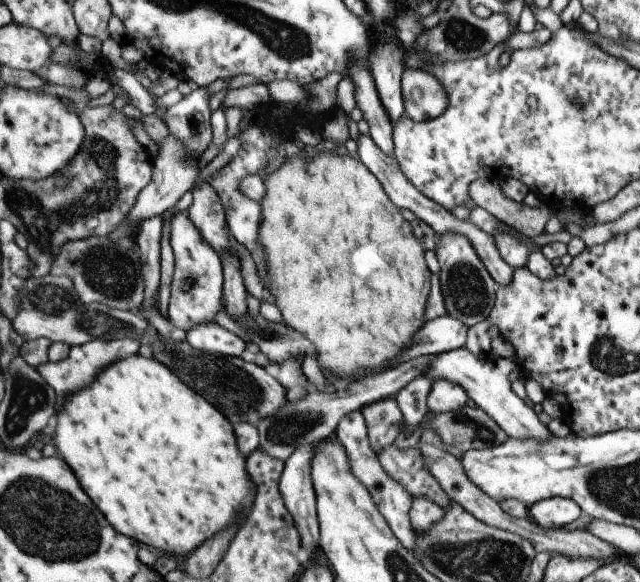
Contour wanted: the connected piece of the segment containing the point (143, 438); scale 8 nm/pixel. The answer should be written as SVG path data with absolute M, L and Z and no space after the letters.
M134 355L124 360L119 360L105 368L97 376L97 379L86 389L81 389L76 394L69 397L64 410L57 410L57 425L53 436L56 442L56 448L59 456L64 456L64 460L80 474L80 484L84 490L88 490L88 496L100 506L108 522L115 526L117 531L128 535L131 539L136 538L138 542L144 542L152 546L150 550L155 553L170 553L171 555L180 556L180 554L192 554L202 544L222 533L232 524L244 524L252 508L255 506L255 500L258 496L258 486L252 481L252 476L246 466L246 457L240 450L237 434L231 420L211 402L208 402L204 395L194 390L186 384L177 374L174 374L165 364L158 360Z

